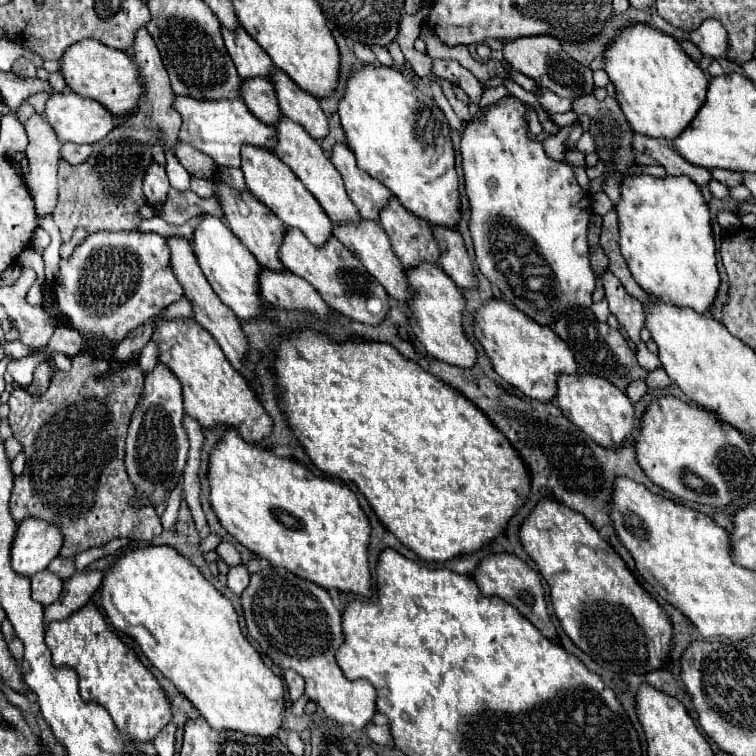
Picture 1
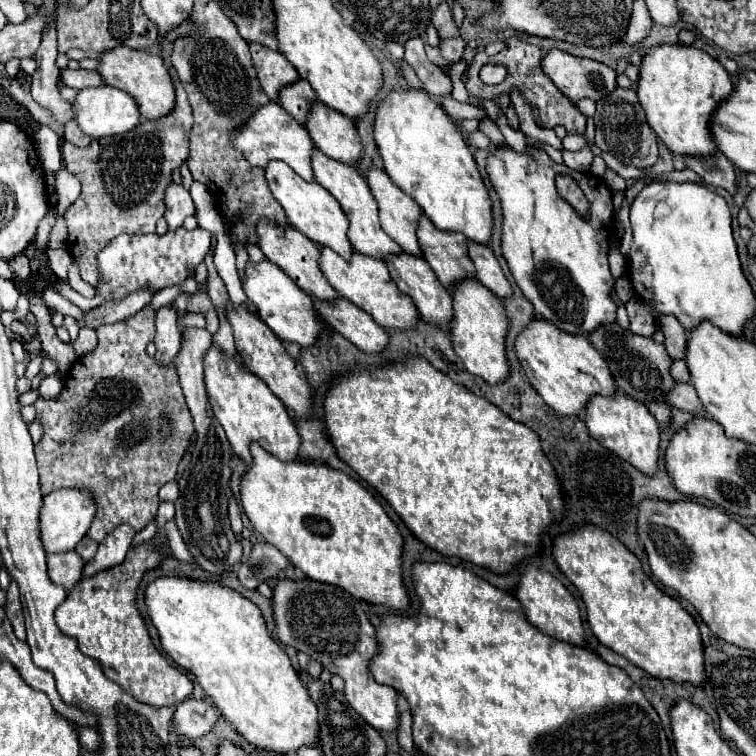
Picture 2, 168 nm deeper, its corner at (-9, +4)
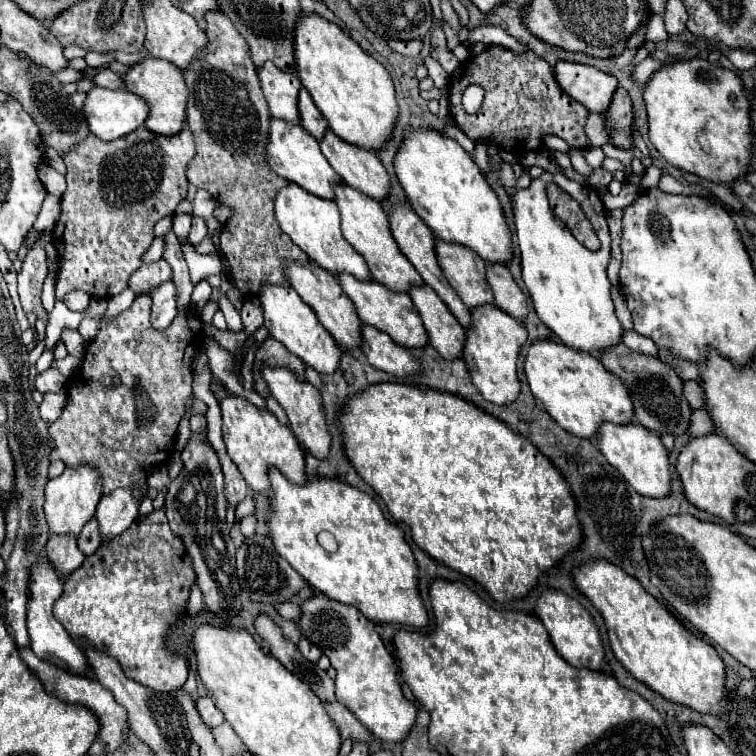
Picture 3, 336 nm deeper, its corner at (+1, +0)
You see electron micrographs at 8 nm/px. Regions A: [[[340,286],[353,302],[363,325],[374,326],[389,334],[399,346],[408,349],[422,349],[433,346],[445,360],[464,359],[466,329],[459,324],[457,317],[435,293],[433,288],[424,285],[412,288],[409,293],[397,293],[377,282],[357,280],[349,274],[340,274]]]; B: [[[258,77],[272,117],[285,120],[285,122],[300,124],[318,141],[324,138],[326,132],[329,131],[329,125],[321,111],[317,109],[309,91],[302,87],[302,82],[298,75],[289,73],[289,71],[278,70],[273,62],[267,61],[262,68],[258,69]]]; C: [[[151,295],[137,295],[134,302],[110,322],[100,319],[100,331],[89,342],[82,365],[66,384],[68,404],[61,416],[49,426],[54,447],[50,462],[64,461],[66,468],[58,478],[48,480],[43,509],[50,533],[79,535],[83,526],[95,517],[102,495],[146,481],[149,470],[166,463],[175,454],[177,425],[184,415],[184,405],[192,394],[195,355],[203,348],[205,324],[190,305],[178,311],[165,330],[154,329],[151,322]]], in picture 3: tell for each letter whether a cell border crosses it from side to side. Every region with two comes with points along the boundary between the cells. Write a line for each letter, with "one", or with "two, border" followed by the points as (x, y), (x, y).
A: two, border (408, 293), (407, 295), (422, 319), (430, 344)
B: two, border (302, 87), (297, 94), (300, 123)
C: two, border (66, 468), (87, 462), (100, 474), (103, 493)

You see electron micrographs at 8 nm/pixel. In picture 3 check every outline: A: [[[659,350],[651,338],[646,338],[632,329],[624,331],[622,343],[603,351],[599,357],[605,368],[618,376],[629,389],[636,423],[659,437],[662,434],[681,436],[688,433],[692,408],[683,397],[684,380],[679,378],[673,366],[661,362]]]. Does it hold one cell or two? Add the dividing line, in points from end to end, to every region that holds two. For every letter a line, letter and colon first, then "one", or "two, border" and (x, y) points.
A: two, border (622, 343), (633, 351), (652, 354), (658, 359)

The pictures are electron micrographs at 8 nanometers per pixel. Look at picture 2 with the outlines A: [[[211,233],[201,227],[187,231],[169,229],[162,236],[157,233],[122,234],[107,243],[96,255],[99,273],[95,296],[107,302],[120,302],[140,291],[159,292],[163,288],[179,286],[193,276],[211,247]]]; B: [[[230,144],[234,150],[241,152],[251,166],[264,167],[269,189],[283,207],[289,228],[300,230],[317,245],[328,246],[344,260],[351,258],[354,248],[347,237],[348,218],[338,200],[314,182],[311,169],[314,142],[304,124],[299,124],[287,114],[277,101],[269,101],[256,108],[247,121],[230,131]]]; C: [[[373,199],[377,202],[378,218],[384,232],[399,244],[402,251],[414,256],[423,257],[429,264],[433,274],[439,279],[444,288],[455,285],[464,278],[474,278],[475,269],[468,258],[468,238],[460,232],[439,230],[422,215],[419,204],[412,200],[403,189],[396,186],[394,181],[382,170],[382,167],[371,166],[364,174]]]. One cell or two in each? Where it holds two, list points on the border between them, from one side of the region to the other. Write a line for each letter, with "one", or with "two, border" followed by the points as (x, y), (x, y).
A: one
B: two, border (264, 167), (272, 160), (282, 160), (296, 173), (313, 182)
C: two, border (421, 214), (418, 217), (415, 234), (422, 256)

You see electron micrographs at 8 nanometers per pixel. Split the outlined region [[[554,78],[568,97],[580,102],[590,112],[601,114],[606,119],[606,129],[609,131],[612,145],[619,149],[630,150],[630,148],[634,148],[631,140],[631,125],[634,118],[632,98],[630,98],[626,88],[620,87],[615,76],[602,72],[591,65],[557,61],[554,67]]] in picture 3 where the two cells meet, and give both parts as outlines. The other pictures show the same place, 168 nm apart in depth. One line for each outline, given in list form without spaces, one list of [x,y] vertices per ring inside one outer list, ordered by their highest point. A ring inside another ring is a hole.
[[[557,61],[554,78],[568,97],[596,114],[608,110],[615,91],[620,88],[617,78],[591,65]]]
[[[617,88],[608,110],[602,114],[602,117],[606,119],[606,129],[609,131],[612,145],[619,149],[634,148],[631,140],[634,106],[626,88]]]

